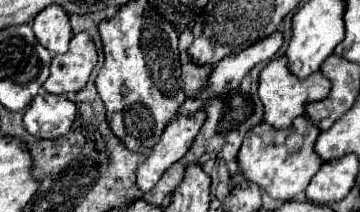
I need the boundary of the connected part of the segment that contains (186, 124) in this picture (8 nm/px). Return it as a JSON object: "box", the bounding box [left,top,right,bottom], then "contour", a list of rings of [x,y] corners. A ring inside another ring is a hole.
{"box":[136,112,206,192],"contour":[[[198,112],[186,118],[174,118],[162,132],[152,154],[136,170],[136,186],[140,192],[148,192],[174,162],[178,162],[192,146],[206,112]]]}

